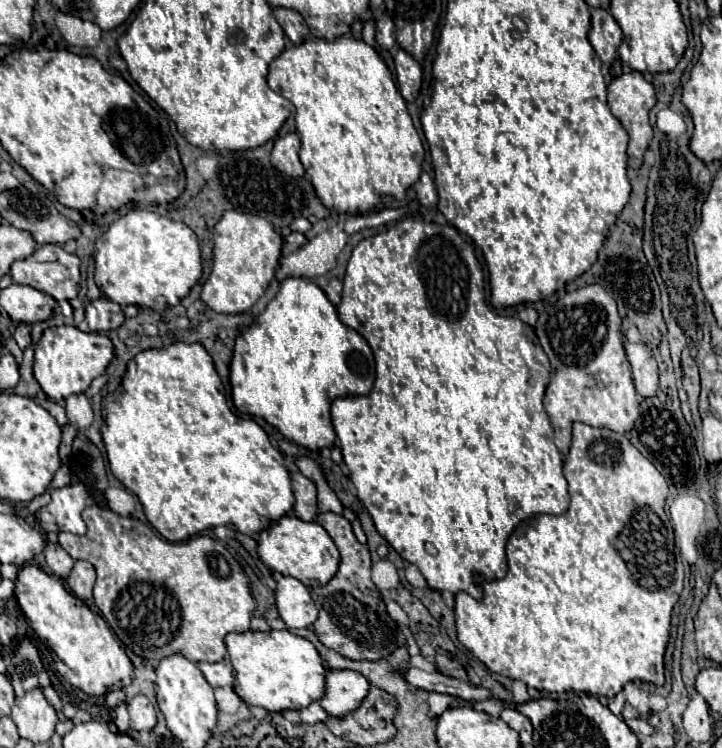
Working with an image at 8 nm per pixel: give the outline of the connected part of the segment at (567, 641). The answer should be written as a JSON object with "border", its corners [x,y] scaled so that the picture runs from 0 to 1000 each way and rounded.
{"border":[[[798,567],[798,570],[795,570],[795,575],[792,575],[792,596],[789,596],[789,604],[787,604],[787,610],[784,610],[784,615],[781,615],[781,636],[784,636],[784,642],[787,642],[787,655],[789,655],[789,679],[787,679],[787,684],[781,684],[781,687],[776,687],[776,690],[759,690],[759,687],[748,687],[748,690],[737,690],[737,693],[731,693],[731,695],[726,695],[726,698],[720,698],[720,701],[717,701],[717,703],[715,703],[715,709],[712,709],[712,711],[709,711],[709,717],[706,717],[706,719],[704,719],[704,727],[701,727],[701,743],[704,743],[704,765],[701,765],[701,770],[698,770],[698,773],[693,773],[693,775],[681,775],[681,778],[668,778],[668,775],[662,775],[662,778],[665,778],[665,781],[668,781],[668,789],[670,789],[670,802],[668,802],[668,805],[662,805],[662,802],[657,802],[657,799],[654,799],[654,797],[651,797],[651,794],[645,794],[645,791],[634,791],[634,794],[632,794],[632,813],[629,813],[629,821],[632,821],[632,840],[634,840],[634,856],[637,856],[637,858],[640,858],[640,861],[643,861],[643,864],[645,864],[645,866],[648,866],[648,869],[651,869],[651,872],[654,872],[654,874],[657,874],[657,877],[659,877],[659,880],[662,880],[662,882],[665,882],[665,885],[670,885],[670,888],[673,888],[673,893],[676,893],[676,896],[681,896],[681,898],[687,898],[687,901],[695,901],[695,904],[704,904],[704,906],[709,906],[709,909],[720,909],[720,912],[726,912],[726,914],[729,914],[729,917],[734,917],[734,920],[742,920],[742,922],[753,922],[753,925],[787,925],[787,922],[795,922],[795,925],[814,925],[814,928],[820,928],[820,930],[839,930],[839,933],[850,933],[850,930],[853,930],[853,928],[856,928],[856,925],[861,925],[861,920],[864,920],[864,917],[867,917],[867,914],[870,914],[870,912],[898,912],[898,914],[906,914],[906,917],[920,917],[920,872],[922,872],[922,861],[925,861],[925,856],[928,856],[928,837],[931,837],[931,816],[934,816],[934,810],[936,810],[936,805],[939,805],[939,799],[942,799],[942,791],[945,791],[945,775],[947,775],[947,757],[945,757],[945,749],[942,749],[942,743],[939,743],[939,741],[934,741],[934,735],[936,735],[936,730],[934,730],[934,711],[931,711],[931,703],[928,703],[928,695],[925,695],[925,690],[922,690],[922,684],[920,684],[920,668],[922,668],[922,663],[925,663],[925,647],[922,647],[922,642],[920,642],[920,636],[917,636],[917,634],[914,634],[914,631],[911,631],[911,628],[909,628],[909,623],[903,623],[903,618],[898,618],[898,615],[895,615],[895,612],[892,612],[892,610],[889,610],[889,607],[886,607],[886,604],[884,604],[884,602],[881,602],[881,599],[878,599],[878,596],[875,596],[875,591],[873,591],[873,588],[870,588],[870,586],[867,586],[867,583],[861,583],[861,580],[856,580],[856,578],[848,578],[848,575],[837,575],[837,572],[820,572],[820,570],[814,570],[814,567]]]}

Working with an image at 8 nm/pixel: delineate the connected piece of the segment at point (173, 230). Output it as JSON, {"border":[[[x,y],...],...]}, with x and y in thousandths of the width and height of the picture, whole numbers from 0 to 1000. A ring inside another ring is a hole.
{"border":[[[194,278],[180,281],[175,289],[158,294],[152,305],[133,321],[130,350],[133,350],[130,374],[141,388],[141,393],[147,393],[155,404],[166,409],[186,406],[197,412],[211,412],[216,417],[249,406],[252,398],[280,369],[280,345],[277,345],[277,329],[271,313],[252,297],[241,297],[216,283],[205,283]]]}

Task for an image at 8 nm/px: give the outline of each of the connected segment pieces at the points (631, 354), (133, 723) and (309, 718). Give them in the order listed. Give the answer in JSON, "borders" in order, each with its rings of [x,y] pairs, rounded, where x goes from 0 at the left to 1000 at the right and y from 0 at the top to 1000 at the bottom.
{"borders":[[[[864,457],[864,465],[875,487],[875,505],[881,513],[881,524],[889,532],[906,529],[911,521],[911,487],[903,473],[903,465],[892,457],[884,457],[884,460]]],[[[188,928],[177,936],[177,955],[180,955],[180,973],[197,979],[208,979],[216,971],[216,952],[213,944],[205,939],[202,930]]],[[[432,939],[432,941],[424,944],[421,949],[416,949],[416,960],[418,960],[418,965],[424,965],[424,968],[438,968],[438,965],[452,963],[454,955],[452,955],[452,949],[449,949],[440,939]]]]}

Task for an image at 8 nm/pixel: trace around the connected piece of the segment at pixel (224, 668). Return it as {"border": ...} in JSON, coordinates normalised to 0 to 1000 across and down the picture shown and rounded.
{"border":[[[305,882],[305,885],[296,885],[296,888],[274,885],[274,893],[280,896],[283,906],[288,909],[288,914],[294,920],[299,920],[299,917],[319,917],[324,912],[319,882]]]}

